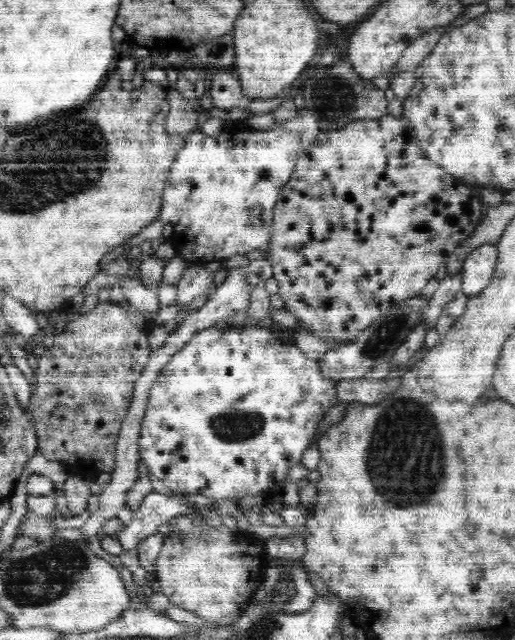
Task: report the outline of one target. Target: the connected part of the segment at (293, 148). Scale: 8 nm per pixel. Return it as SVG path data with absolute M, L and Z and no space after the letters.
M307 108L298 110L293 119L275 124L271 129L245 131L235 129L231 133L233 145L227 145L227 129L221 129L217 137L205 135L199 129L183 137L183 147L179 149L168 172L167 183L160 196L160 220L173 226L171 242L176 256L197 266L206 266L211 261L225 261L232 255L246 255L259 249L266 253L271 241L274 209L279 194L293 173L299 154L314 142L320 132L316 116Z

